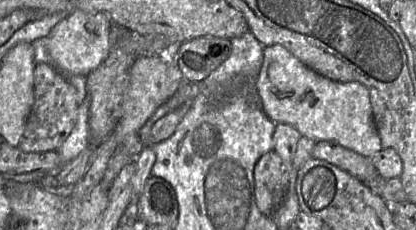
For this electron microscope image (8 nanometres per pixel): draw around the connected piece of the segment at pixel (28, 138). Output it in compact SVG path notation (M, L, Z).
M48 63L36 64L33 88L34 103L18 147L27 153L57 151L76 124L80 105L76 90L52 64Z

